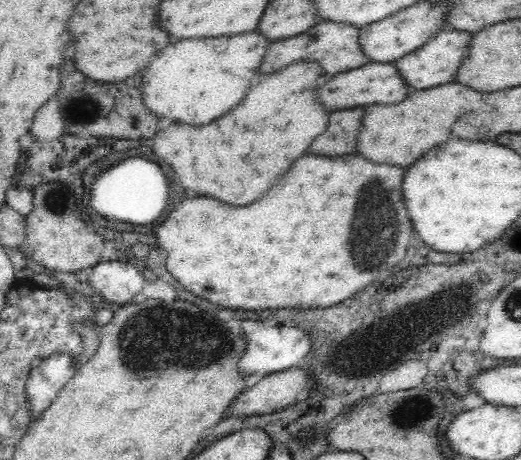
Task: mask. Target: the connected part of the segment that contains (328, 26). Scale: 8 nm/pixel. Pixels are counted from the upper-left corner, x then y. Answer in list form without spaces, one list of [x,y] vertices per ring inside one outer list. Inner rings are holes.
[[[319,21],[302,35],[269,43],[259,71],[261,73],[271,73],[271,71],[287,67],[295,61],[317,63],[320,69],[323,69],[322,73],[325,73],[325,75],[337,75],[337,73],[361,67],[369,61],[359,47],[359,35],[361,35],[361,28],[354,25],[345,25],[334,21]]]

